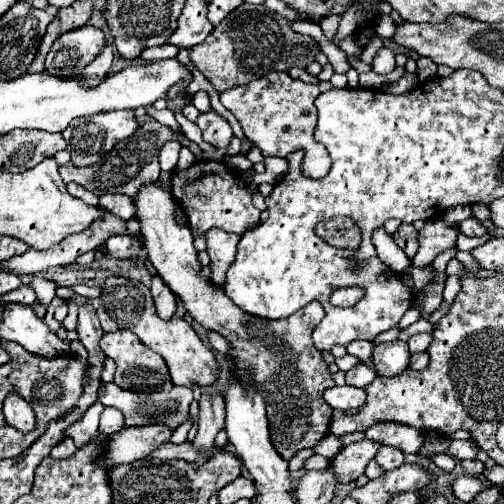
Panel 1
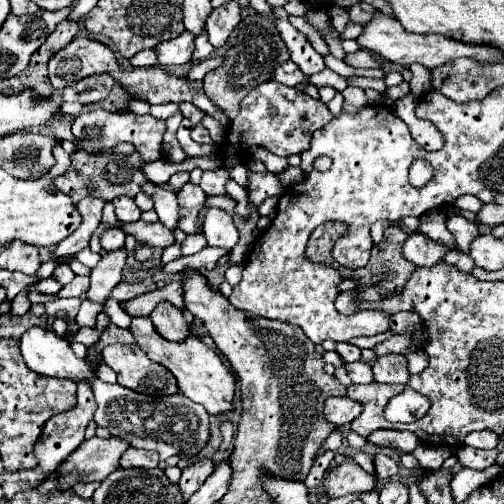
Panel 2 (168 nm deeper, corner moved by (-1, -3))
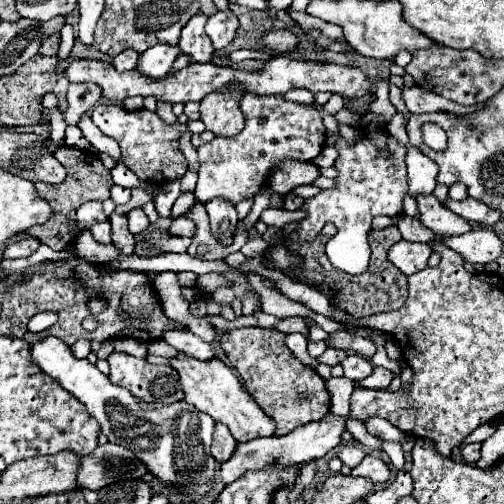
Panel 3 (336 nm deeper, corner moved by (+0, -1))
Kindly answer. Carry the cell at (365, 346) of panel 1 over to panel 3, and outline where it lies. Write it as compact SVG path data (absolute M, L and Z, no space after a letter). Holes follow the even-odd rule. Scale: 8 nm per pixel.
M328 347L328 349L318 357L320 363L326 363L326 365L330 365L330 367L342 363L344 359L346 359L346 351L344 351L344 349L334 349L334 347Z

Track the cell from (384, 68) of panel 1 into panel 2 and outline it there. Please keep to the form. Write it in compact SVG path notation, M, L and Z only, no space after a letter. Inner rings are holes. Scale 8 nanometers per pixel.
M365 49L357 51L357 53L347 53L343 59L347 65L351 67L363 67L363 69L371 69L371 67L379 67L379 63L373 59L371 53L367 53Z

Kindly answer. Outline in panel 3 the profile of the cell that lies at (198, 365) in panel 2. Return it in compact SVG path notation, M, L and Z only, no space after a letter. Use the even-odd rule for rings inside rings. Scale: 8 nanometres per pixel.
M178 353L168 361L180 373L180 385L186 395L184 401L194 405L198 411L208 413L214 421L224 423L236 441L250 441L256 437L274 435L274 421L262 413L260 405L252 399L252 395L246 389L242 389L242 383L232 373L232 369L224 365L218 357L200 361L184 353Z

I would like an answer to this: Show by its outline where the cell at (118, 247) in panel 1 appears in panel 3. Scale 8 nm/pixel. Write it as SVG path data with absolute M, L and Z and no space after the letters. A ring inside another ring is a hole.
M108 221L96 223L90 231L92 231L92 235L94 235L96 241L100 241L100 243L110 243L110 223L108 223Z

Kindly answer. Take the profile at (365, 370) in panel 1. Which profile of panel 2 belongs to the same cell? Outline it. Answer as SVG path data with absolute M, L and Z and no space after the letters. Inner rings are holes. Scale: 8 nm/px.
M355 361L355 363L347 363L345 367L347 367L347 373L353 383L371 383L373 381L373 371L371 371L369 363Z

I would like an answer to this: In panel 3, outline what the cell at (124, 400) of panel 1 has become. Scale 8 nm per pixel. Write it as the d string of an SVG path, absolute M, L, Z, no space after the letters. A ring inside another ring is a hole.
M48 335L40 339L30 347L30 353L42 373L56 379L66 391L86 405L88 413L98 421L100 431L108 437L108 441L132 449L134 455L146 461L150 473L162 481L182 485L182 493L192 495L194 501L210 491L216 469L216 461L210 455L210 439L216 421L210 415L192 409L186 401L160 405L134 397L128 389L112 385L110 379L88 359L76 359L70 347L58 337Z

